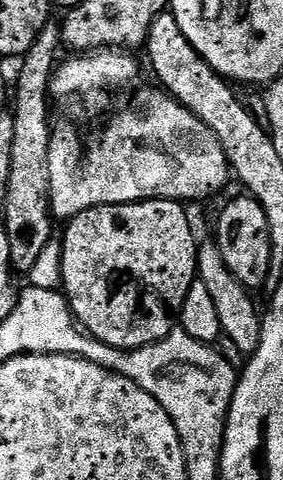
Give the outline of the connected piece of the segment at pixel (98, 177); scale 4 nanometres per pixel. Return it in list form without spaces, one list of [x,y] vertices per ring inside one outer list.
[[[147,88],[144,90],[143,93],[140,94],[139,97],[136,98],[135,104],[139,109],[135,108],[127,108],[124,110],[124,112],[119,112],[116,114],[115,117],[112,118],[111,121],[107,124],[107,129],[104,130],[103,133],[99,136],[99,141],[96,142],[95,145],[92,146],[91,149],[86,152],[85,149],[83,149],[83,140],[81,137],[78,136],[77,133],[74,132],[71,128],[59,128],[56,127],[54,131],[51,133],[51,141],[49,142],[49,190],[51,191],[51,214],[52,217],[56,221],[60,222],[66,222],[73,217],[75,217],[77,214],[81,214],[85,210],[89,210],[90,208],[96,208],[97,206],[105,206],[106,204],[135,204],[138,200],[178,200],[180,202],[188,202],[187,200],[203,200],[206,198],[206,196],[211,196],[214,194],[214,192],[219,192],[222,190],[223,187],[227,184],[227,179],[230,181],[232,179],[233,173],[231,170],[231,165],[227,162],[227,155],[225,154],[225,150],[221,146],[221,142],[217,142],[217,136],[213,134],[211,130],[209,130],[209,126],[205,126],[205,122],[201,122],[201,118],[197,118],[189,109],[185,107],[185,105],[179,103],[178,100],[175,99],[174,96],[168,94],[166,91],[158,90],[159,92],[154,92],[153,89]]]

